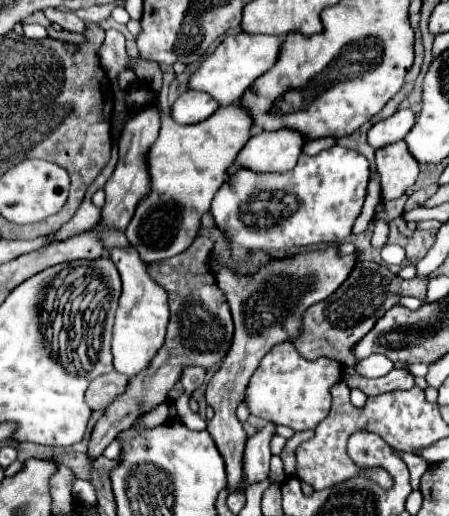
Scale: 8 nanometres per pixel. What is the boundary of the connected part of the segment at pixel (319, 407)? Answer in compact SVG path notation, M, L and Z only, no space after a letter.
M291 342L277 344L261 360L253 372L245 396L241 402L247 404L249 414L263 418L273 424L283 424L293 430L313 430L331 410L331 386L343 380L343 364L331 358L307 360L299 356Z

